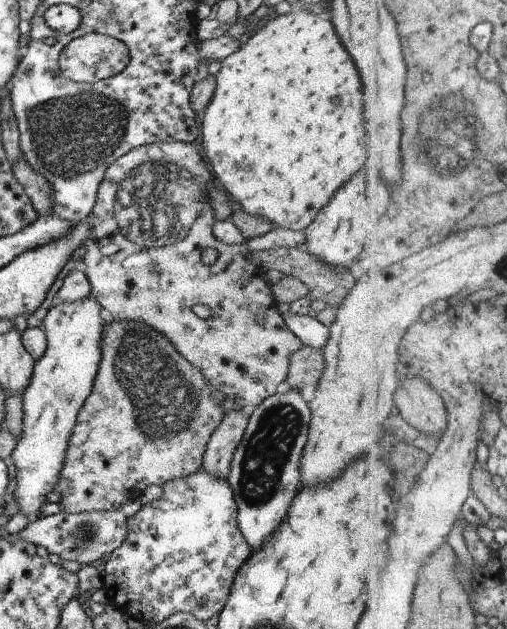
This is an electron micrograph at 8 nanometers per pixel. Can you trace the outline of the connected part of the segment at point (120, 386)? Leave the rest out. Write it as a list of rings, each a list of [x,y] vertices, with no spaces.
[[[107,318],[103,325],[100,349],[101,358],[93,379],[92,389],[77,413],[76,423],[73,425],[71,434],[68,436],[62,467],[59,471],[59,480],[53,487],[53,491],[60,495],[58,503],[61,511],[67,514],[118,510],[123,503],[126,503],[128,499],[136,498],[142,489],[149,485],[161,486],[171,479],[184,478],[194,473],[201,467],[201,457],[210,434],[225,414],[224,409],[222,409],[219,403],[210,397],[212,389],[204,377],[202,377],[200,371],[192,367],[191,363],[188,363],[186,359],[176,352],[174,346],[162,334],[159,334],[147,325],[126,320],[114,322]]]

